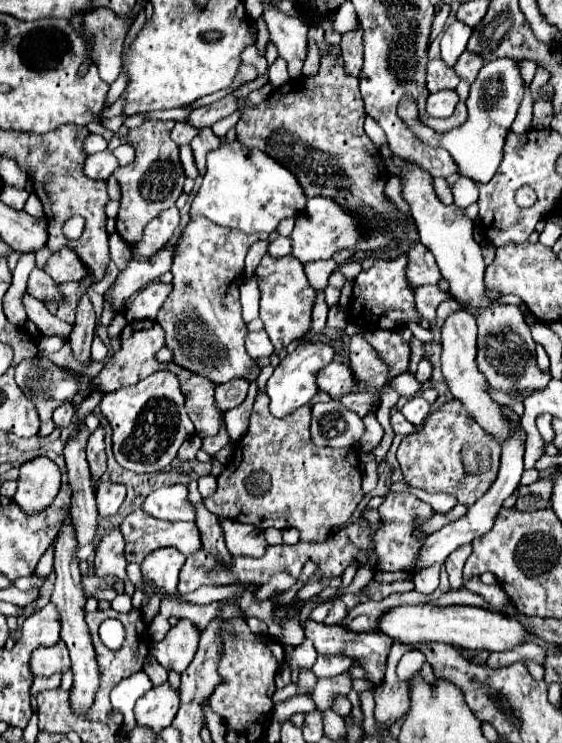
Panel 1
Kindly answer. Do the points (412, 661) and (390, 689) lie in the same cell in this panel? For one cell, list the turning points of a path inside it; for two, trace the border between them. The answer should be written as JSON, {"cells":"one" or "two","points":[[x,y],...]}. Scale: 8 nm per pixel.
{"cells":"two","points":[[408,681],[398,679],[396,667],[403,654],[408,652],[413,646]]}

